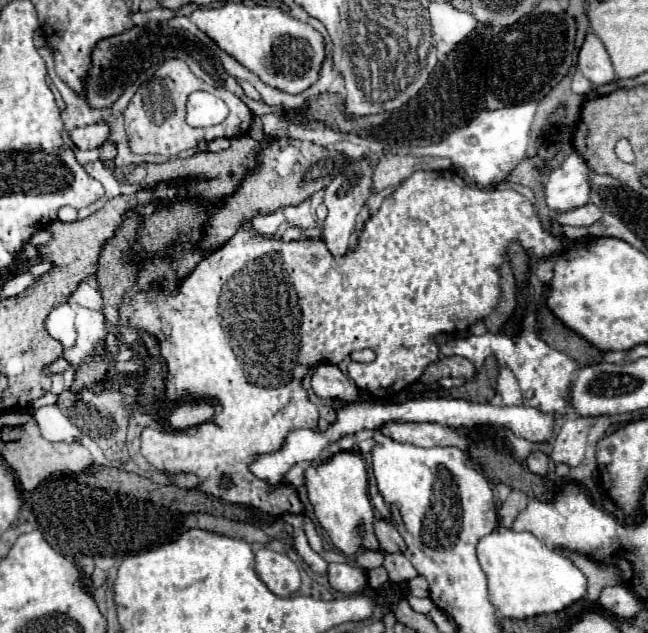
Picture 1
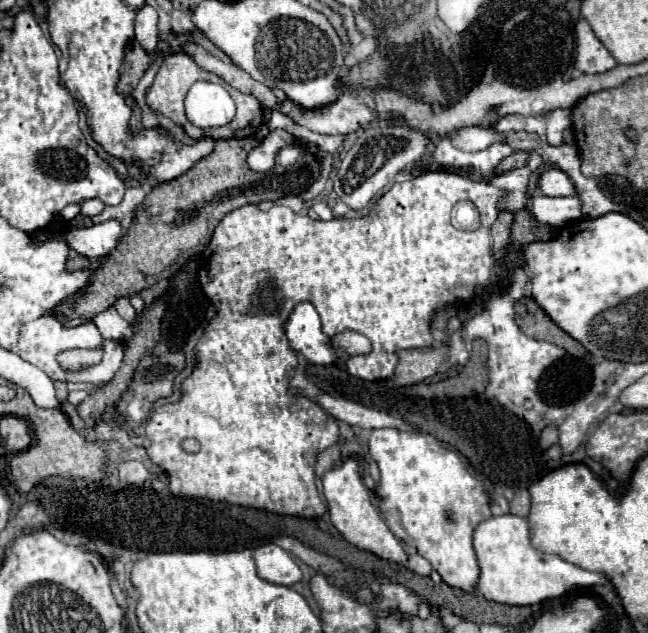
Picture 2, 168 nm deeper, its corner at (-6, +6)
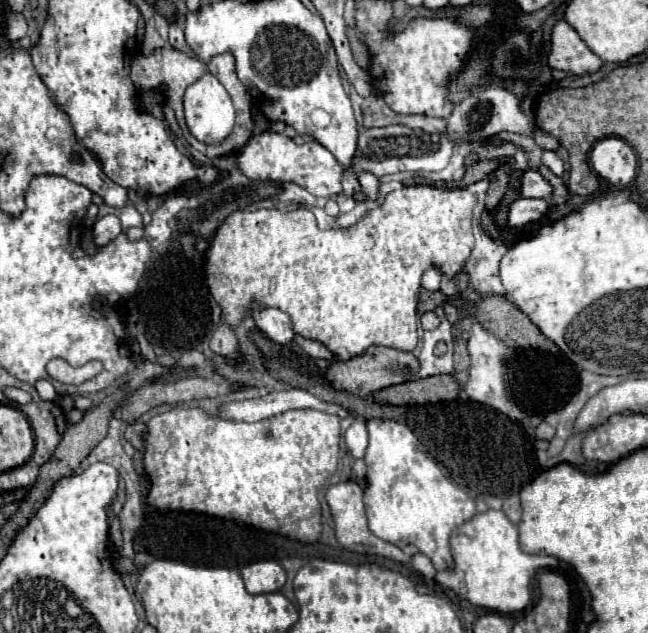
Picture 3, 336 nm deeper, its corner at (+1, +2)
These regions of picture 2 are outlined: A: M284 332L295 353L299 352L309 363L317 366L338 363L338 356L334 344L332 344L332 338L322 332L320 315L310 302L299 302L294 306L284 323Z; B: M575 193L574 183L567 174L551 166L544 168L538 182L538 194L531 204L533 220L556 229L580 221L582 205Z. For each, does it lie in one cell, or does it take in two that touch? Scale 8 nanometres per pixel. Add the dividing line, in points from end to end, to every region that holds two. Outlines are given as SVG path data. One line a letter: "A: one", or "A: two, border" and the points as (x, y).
A: one
B: two, border (538, 193), (551, 196), (574, 195)

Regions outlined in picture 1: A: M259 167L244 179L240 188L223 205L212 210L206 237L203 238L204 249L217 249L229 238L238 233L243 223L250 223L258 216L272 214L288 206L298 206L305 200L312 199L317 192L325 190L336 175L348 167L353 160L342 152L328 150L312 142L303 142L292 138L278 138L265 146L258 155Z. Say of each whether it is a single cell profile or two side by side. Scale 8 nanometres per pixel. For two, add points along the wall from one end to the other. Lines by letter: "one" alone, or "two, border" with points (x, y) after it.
A: one

